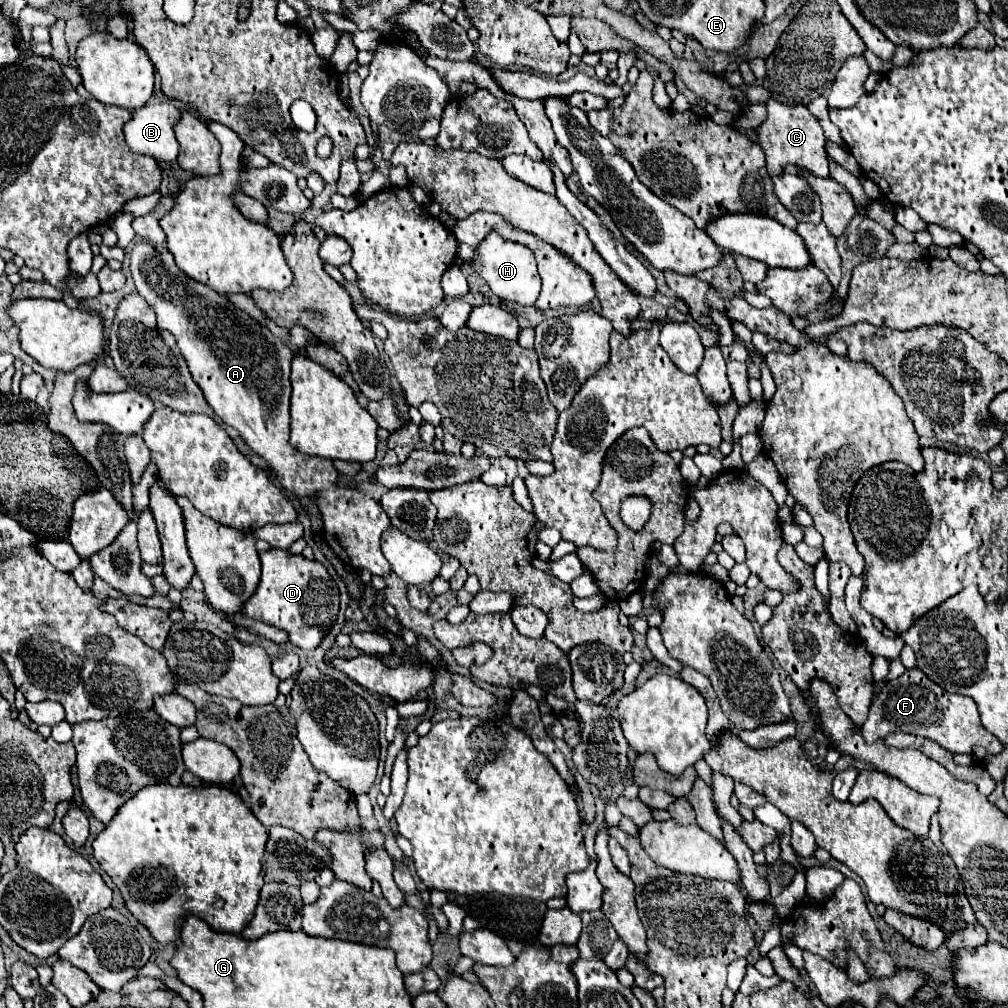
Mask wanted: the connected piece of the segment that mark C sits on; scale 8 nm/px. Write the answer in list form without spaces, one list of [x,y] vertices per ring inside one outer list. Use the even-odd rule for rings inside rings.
[[[776,100],[766,102],[766,120],[756,128],[756,140],[766,154],[766,170],[770,176],[780,176],[786,166],[798,166],[814,176],[829,176],[828,160],[824,150],[824,134],[818,120],[806,110],[806,106],[786,106]]]

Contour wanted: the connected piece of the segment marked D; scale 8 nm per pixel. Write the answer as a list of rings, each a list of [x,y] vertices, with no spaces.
[[[270,548],[260,552],[260,562],[260,584],[256,594],[244,604],[242,614],[286,630],[290,642],[302,650],[316,648],[338,616],[340,598],[336,582],[318,560],[306,560],[304,556],[294,556],[288,550]]]

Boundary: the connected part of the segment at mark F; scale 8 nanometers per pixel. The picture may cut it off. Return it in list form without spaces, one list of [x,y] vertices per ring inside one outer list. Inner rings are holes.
[[[918,668],[906,670],[900,678],[886,682],[872,700],[868,718],[862,724],[862,734],[868,742],[874,742],[894,732],[920,734],[938,742],[954,754],[972,754],[974,746],[984,746],[988,754],[1002,752],[1002,742],[996,736],[988,734],[988,730],[984,730],[984,726],[980,724],[980,712],[976,702],[968,696],[946,692],[942,686],[934,684],[928,676],[924,676]]]

